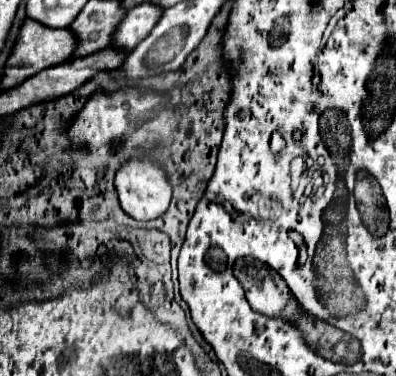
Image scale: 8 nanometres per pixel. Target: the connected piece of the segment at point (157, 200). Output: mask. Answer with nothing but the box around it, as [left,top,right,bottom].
[115,162,172,220]

